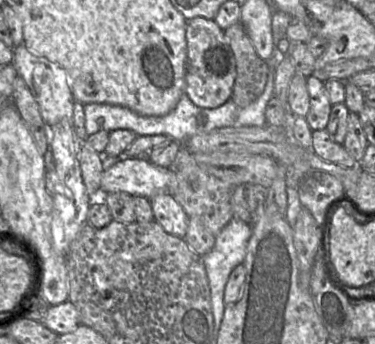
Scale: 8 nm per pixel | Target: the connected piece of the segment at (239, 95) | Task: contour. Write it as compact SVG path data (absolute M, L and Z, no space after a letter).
M236 23L223 31L236 60L237 74L230 100L245 108L262 94L270 66L258 56L241 23Z

